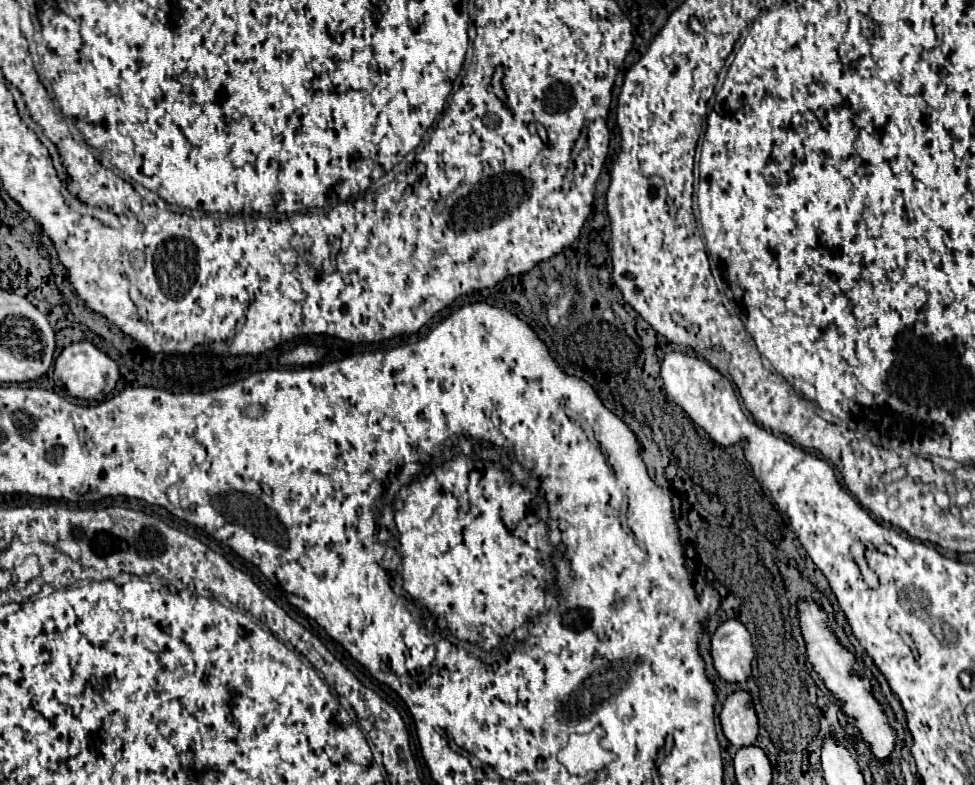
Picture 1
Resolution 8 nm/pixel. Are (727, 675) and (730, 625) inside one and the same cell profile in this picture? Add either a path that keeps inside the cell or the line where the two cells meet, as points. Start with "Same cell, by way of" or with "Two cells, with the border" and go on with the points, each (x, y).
Same cell, by way of (727, 667), (738, 634)

